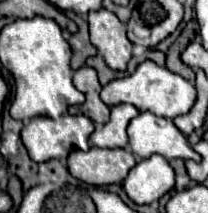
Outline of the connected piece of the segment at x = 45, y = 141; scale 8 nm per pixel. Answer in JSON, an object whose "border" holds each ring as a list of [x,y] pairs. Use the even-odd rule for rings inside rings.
{"border":[[[62,114],[60,118],[36,116],[20,132],[22,142],[34,162],[46,162],[50,158],[66,158],[70,148],[88,150],[90,134],[94,132],[92,120],[78,114]]]}

